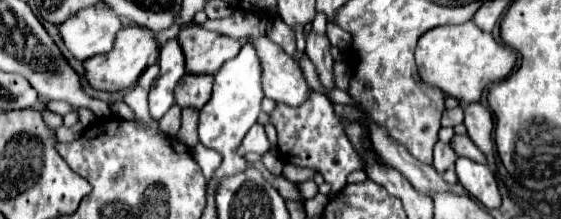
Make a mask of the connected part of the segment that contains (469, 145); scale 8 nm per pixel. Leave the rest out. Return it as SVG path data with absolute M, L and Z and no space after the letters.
M463 134L463 136L453 136L453 140L451 140L451 146L453 146L453 150L457 152L457 156L465 156L465 158L471 158L471 160L475 160L475 162L483 162L483 164L487 164L487 158L485 158L485 154L471 142L471 138L467 136L467 134Z

